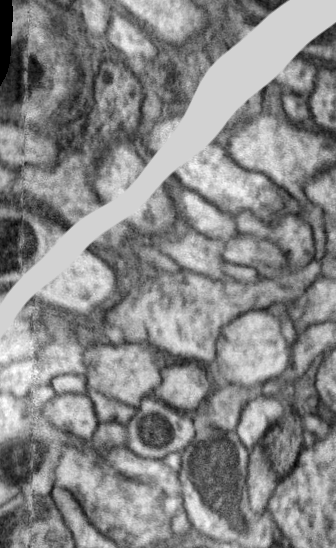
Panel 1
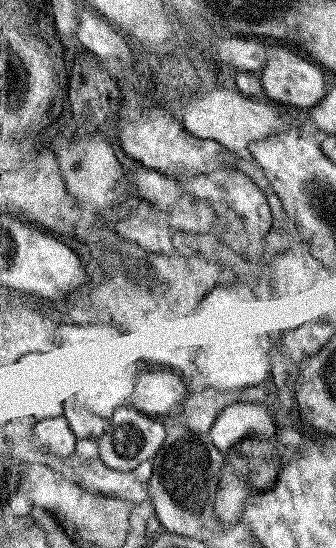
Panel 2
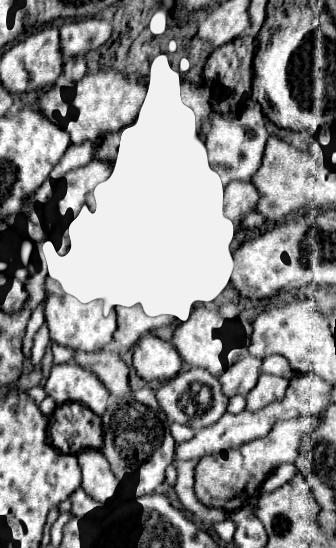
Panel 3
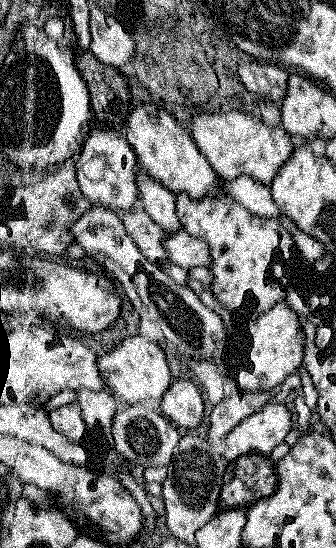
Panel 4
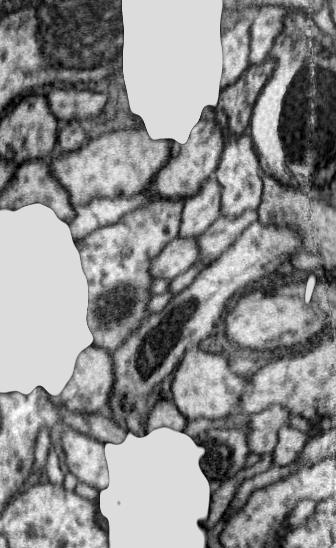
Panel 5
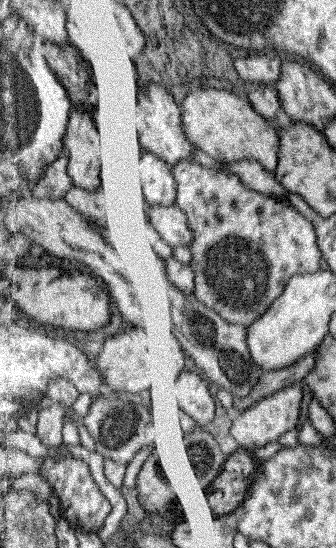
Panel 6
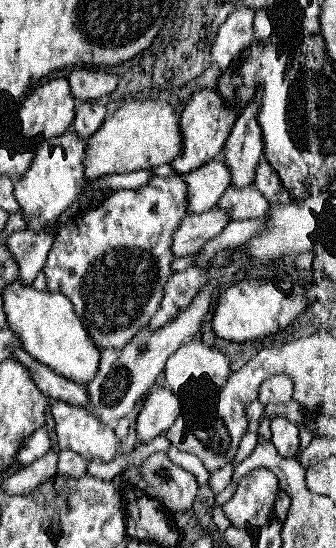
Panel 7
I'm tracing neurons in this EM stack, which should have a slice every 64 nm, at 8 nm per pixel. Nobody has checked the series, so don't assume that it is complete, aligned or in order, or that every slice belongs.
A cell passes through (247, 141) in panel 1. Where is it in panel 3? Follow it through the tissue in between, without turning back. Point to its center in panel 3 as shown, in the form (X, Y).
(100, 104)

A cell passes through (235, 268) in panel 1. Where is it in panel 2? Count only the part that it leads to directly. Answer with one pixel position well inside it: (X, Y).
(188, 246)

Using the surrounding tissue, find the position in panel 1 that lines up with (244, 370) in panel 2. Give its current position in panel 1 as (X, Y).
(267, 362)

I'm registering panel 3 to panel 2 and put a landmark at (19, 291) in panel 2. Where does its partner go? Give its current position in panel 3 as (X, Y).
(294, 290)

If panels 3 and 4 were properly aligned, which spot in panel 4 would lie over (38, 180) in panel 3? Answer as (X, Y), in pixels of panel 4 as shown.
(299, 226)

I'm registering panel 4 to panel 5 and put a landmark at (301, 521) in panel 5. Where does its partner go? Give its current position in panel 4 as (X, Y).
(51, 500)

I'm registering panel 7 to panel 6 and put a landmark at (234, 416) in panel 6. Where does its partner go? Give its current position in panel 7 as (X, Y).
(120, 433)

